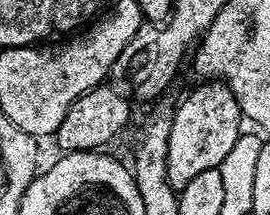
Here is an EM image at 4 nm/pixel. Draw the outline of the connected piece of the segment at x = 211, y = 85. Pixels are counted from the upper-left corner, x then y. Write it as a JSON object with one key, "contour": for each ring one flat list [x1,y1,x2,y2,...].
{"contour":[[206,80,198,86,182,103,174,106,174,116,170,119,170,135,168,136,168,154,166,156,166,181,175,188,188,184,199,172,217,170,221,161,224,160,243,129,244,115,238,101,226,83,221,80]]}

